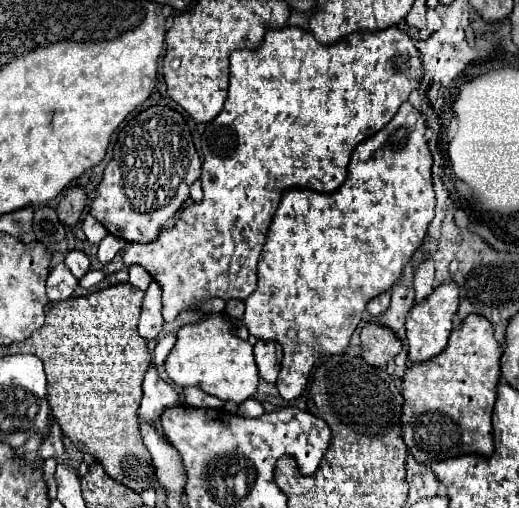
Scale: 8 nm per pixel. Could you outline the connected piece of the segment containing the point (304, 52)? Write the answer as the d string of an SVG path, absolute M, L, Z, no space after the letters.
M284 27L284 29L272 29L268 31L268 35L264 37L262 45L256 51L234 51L230 55L230 87L228 87L228 97L224 103L224 109L220 111L220 115L210 121L206 125L206 131L202 135L202 155L204 155L204 163L202 163L202 191L204 191L204 199L200 203L192 203L190 207L186 207L180 213L180 219L176 221L174 227L168 227L162 231L162 235L156 241L150 243L126 243L126 247L122 249L122 261L124 265L140 265L144 267L154 281L158 281L158 285L162 287L162 303L164 303L164 319L166 321L174 321L182 311L194 311L196 305L212 299L212 297L220 297L224 301L228 299L246 299L248 295L252 295L252 291L256 289L256 265L262 253L262 247L266 243L266 235L268 235L268 227L270 221L276 213L276 207L284 195L284 191L298 187L298 189L312 189L318 193L332 193L336 191L344 179L346 179L346 167L350 161L352 151L356 149L356 145L360 141L364 141L366 137L372 137L376 131L380 131L398 111L398 107L408 99L408 95L418 87L418 83L422 81L422 61L420 61L420 53L414 47L412 39L402 33L398 27L390 27L384 31L376 31L376 33L352 33L348 37L344 37L344 41L336 43L336 45L322 45L318 43L310 31L298 29L298 27Z

